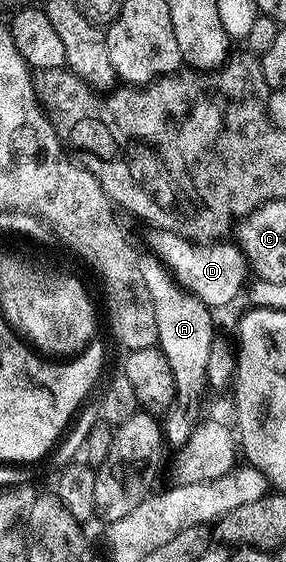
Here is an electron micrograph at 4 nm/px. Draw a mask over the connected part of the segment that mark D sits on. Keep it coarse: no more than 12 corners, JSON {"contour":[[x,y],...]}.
{"contour":[[150,232],[153,255],[211,310],[243,295],[234,242]]}

